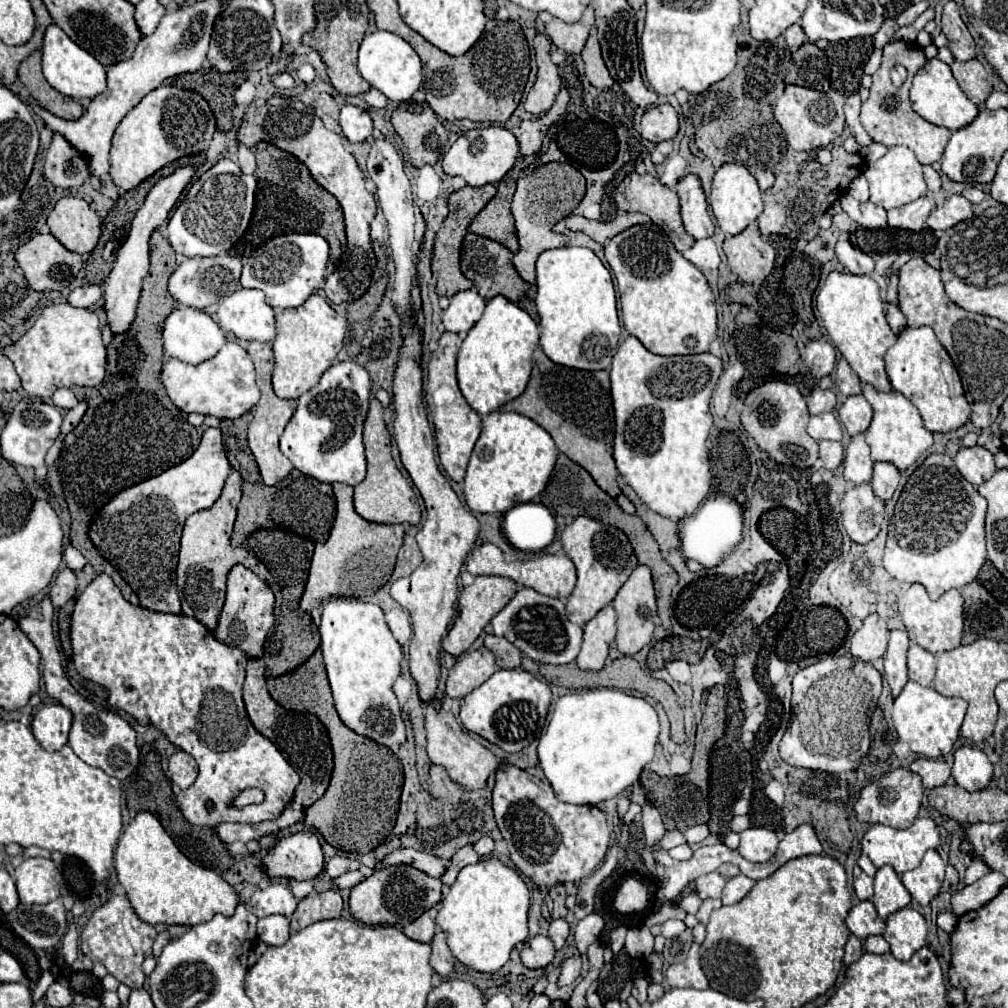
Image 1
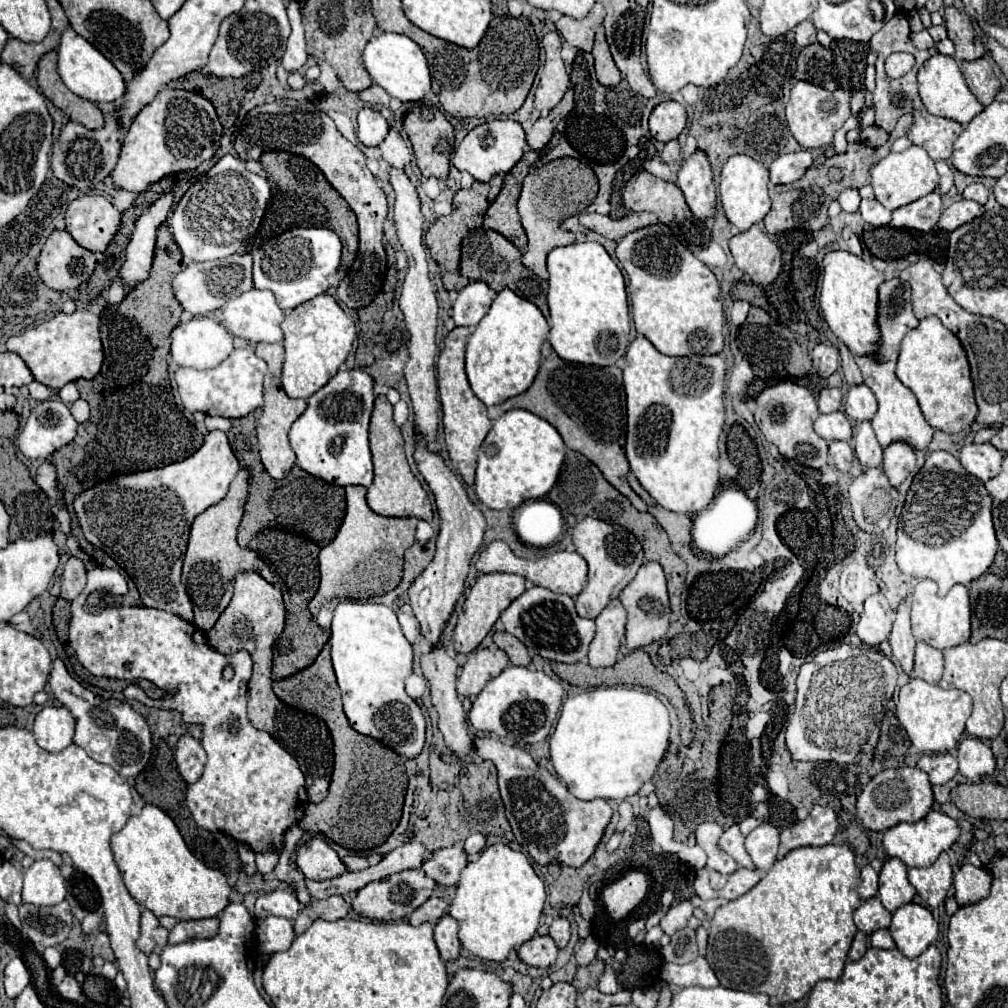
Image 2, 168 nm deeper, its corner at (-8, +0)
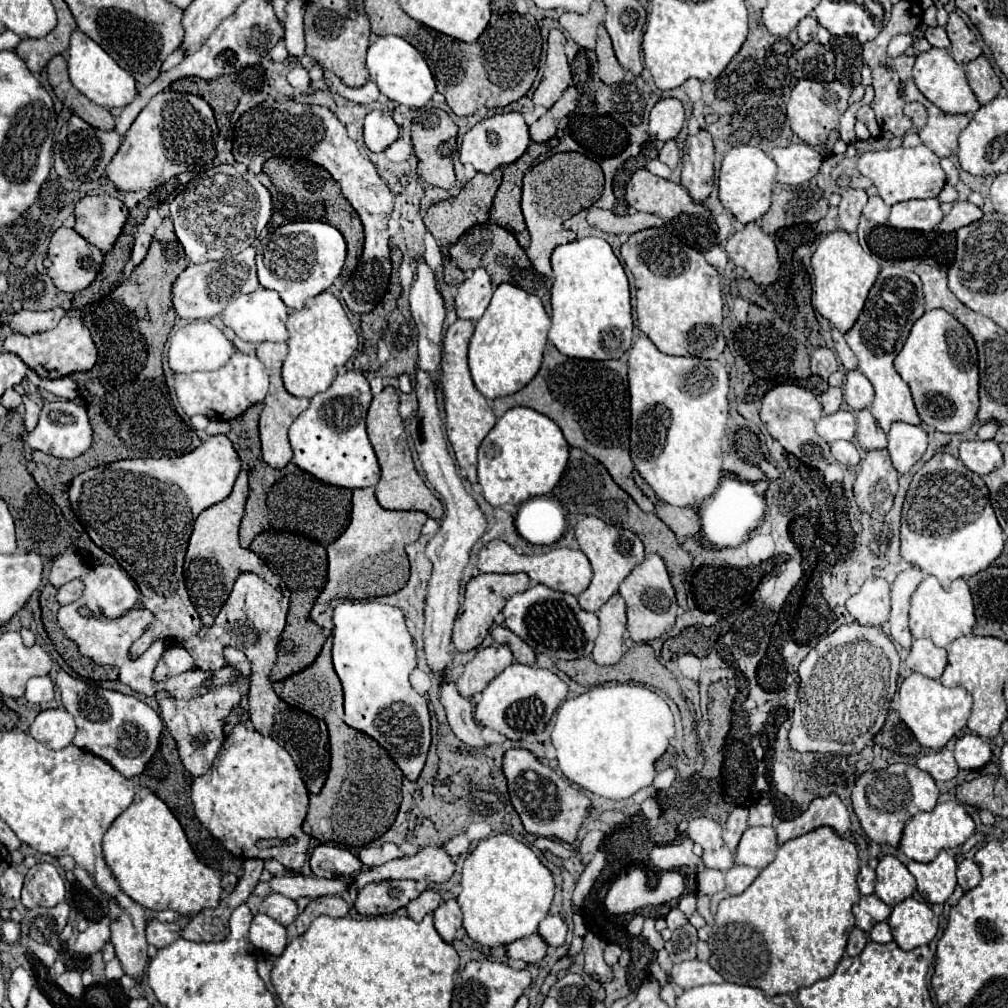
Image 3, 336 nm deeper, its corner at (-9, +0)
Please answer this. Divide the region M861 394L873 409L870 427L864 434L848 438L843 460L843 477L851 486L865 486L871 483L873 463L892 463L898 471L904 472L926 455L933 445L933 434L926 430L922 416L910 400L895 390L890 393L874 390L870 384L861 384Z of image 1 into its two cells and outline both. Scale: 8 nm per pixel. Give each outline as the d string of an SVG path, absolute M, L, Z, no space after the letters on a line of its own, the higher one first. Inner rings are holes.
M861 384L861 394L873 409L872 423L863 434L866 443L870 447L873 463L892 463L892 465L898 468L898 471L904 472L932 448L933 434L926 430L918 409L904 395L895 390L892 390L890 393L883 393L882 391L874 390L870 384Z
M863 434L848 438L847 442L850 445L845 445L843 477L851 486L865 486L871 483L873 477L870 447Z

